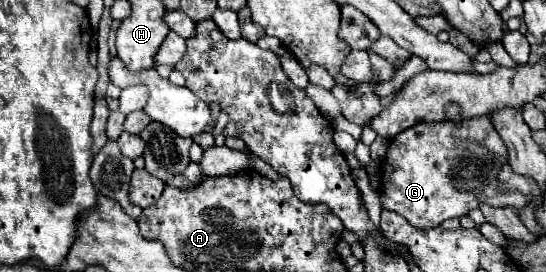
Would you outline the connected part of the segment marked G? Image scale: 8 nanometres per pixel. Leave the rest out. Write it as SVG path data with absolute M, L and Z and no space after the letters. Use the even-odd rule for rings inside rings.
M490 116L467 119L460 128L452 122L422 122L392 138L382 160L382 208L402 214L416 228L430 228L442 224L446 218L468 214L478 204L522 208L528 198L520 192L496 192L496 166L492 158L478 144L460 144L460 136L488 142L488 148L506 158L506 148L496 130L490 126Z

